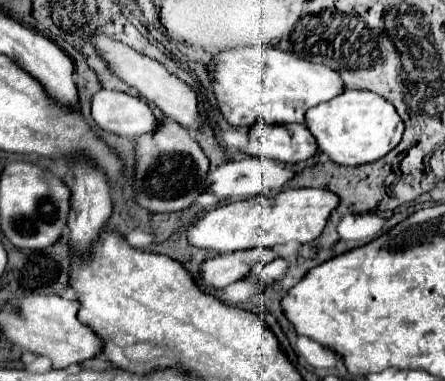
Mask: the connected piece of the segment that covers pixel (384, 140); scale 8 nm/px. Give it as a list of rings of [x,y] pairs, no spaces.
[[[345,90],[337,98],[313,106],[307,110],[305,124],[315,136],[319,152],[345,166],[361,166],[387,156],[401,142],[405,132],[403,118],[395,106],[383,96],[365,90]]]

